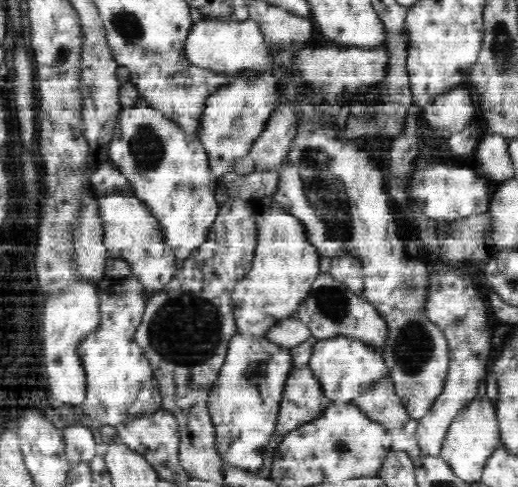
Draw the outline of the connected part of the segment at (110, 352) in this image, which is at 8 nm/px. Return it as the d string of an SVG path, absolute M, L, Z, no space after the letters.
M131 276L100 279L101 281L95 281L100 321L97 322L93 331L85 333L85 338L79 343L76 352L83 364L86 385L85 399L80 405L89 415L89 419L99 421L101 425L119 427L119 425L125 425L127 421L135 421L139 417L147 417L153 415L157 410L161 410L161 394L159 394L149 360L143 356L134 337L136 329L142 321L147 301L142 295L141 285Z

